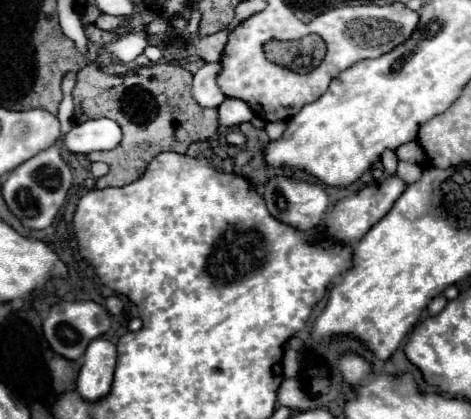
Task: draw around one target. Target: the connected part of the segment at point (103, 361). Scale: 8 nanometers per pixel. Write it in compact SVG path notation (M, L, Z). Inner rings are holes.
M94 338L84 354L76 388L84 400L96 402L110 392L116 368L116 346L112 340Z

